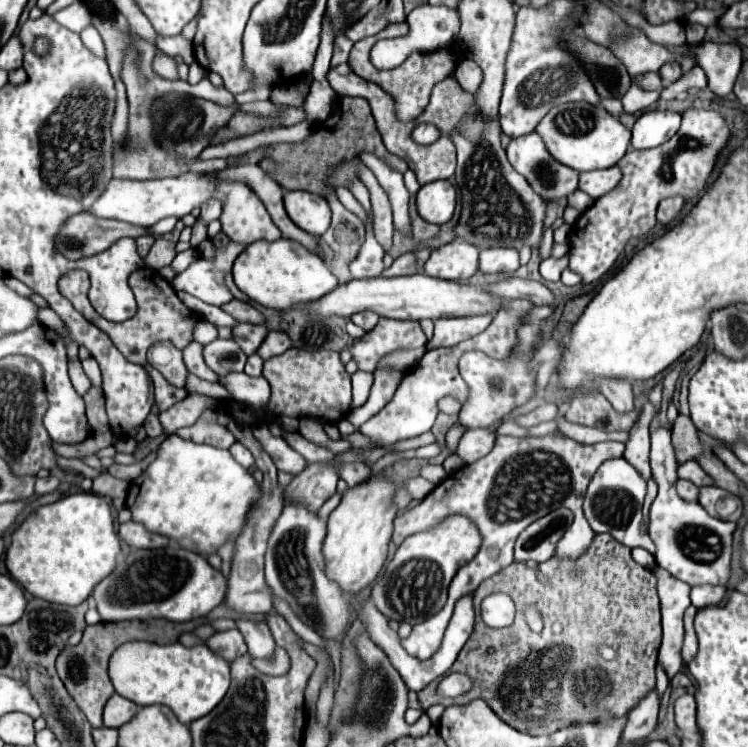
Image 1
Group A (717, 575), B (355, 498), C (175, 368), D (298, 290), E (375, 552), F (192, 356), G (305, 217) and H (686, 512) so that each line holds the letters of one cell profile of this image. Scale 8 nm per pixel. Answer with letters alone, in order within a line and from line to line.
A H
B E
C
D
F
G

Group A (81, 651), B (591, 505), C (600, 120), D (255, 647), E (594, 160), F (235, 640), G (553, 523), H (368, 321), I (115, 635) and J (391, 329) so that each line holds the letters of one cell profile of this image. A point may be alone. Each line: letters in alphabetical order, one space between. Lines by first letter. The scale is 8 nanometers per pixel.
A I
B
C E
D
F
G
H
J

